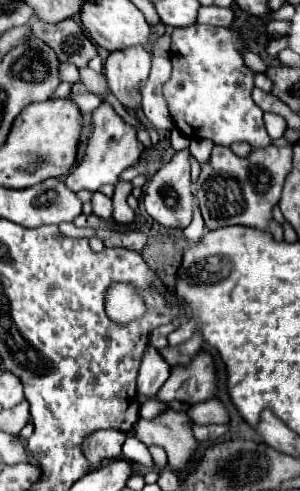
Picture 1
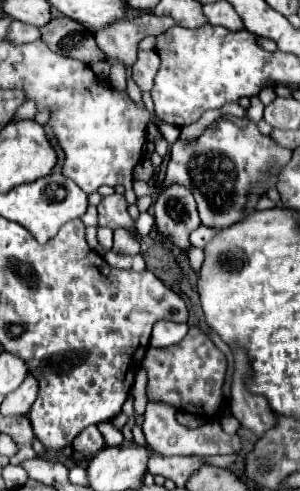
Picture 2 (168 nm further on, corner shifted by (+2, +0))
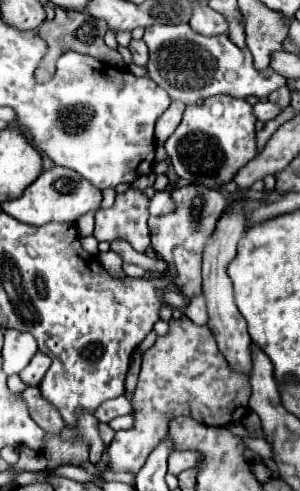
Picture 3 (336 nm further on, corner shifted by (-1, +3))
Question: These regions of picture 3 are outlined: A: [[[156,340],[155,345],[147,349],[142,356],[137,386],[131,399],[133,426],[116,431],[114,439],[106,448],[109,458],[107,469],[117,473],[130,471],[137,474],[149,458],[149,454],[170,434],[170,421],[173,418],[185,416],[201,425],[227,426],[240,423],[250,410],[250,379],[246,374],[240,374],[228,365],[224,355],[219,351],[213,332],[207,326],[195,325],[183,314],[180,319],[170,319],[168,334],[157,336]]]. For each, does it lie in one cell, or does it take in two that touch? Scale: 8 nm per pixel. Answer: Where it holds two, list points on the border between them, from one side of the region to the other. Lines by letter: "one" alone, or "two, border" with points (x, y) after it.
A: one

